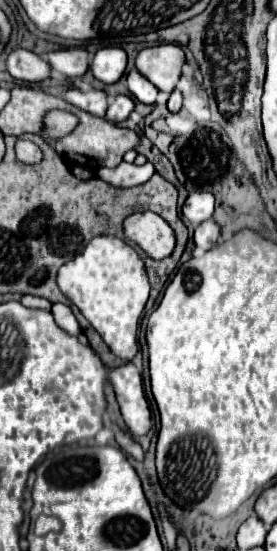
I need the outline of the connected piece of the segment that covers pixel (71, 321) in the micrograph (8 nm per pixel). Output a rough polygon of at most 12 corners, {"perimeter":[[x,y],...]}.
{"perimeter":[[54,304],[56,324],[68,334],[82,332],[70,306]]}

